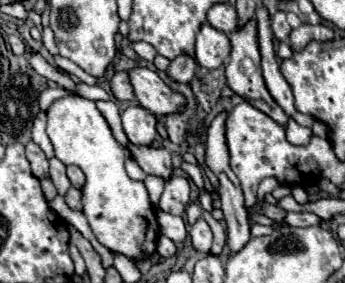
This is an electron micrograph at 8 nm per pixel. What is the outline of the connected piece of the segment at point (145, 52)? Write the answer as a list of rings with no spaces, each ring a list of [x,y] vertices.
[[[136,41],[132,47],[134,47],[134,51],[136,51],[136,55],[138,55],[138,57],[142,57],[142,59],[146,59],[146,61],[154,61],[156,51],[154,51],[154,47],[152,47],[150,43]]]

